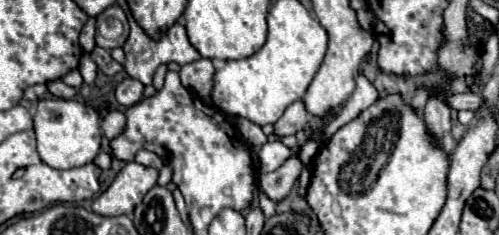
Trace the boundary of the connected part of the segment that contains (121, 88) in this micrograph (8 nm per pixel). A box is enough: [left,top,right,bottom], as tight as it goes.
[116,77,144,107]

